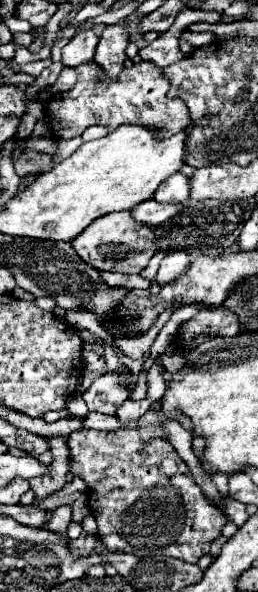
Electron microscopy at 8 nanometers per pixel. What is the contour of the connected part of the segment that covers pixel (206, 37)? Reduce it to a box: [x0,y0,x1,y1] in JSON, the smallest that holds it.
[182,32,216,44]

